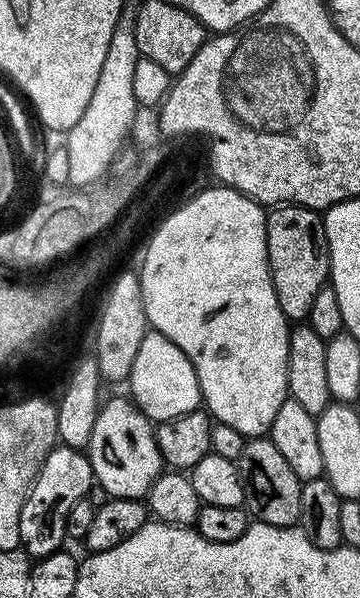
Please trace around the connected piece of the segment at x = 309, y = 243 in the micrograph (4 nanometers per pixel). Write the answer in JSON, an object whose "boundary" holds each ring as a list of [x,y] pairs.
{"boundary":[[[297,204],[275,206],[267,212],[267,261],[271,271],[273,290],[277,294],[277,302],[287,316],[288,321],[306,321],[317,292],[328,287],[331,274],[331,251],[327,249],[327,235],[323,225],[323,217],[316,209],[301,208]]]}

